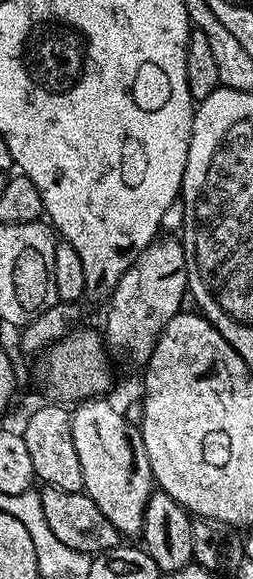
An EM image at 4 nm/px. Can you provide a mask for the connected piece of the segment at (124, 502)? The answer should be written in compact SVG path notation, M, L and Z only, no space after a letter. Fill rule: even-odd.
M99 397L79 402L70 416L72 441L76 441L76 457L82 466L82 490L100 505L100 513L116 525L119 536L138 537L142 533L149 497L156 490L154 474L141 430L129 423L125 414L108 400Z

